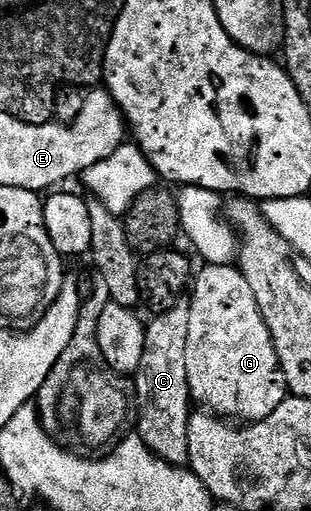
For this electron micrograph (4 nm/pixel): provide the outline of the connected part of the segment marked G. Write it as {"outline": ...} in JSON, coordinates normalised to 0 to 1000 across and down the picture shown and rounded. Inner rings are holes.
{"outline":[[[659,517],[630,534],[614,558],[614,589],[608,613],[614,614],[614,638],[601,638],[601,748],[608,750],[608,773],[637,793],[656,795],[669,804],[714,818],[759,818],[775,826],[810,826],[859,818],[916,781],[923,781],[923,761],[916,757],[916,734],[904,722],[904,710],[884,685],[884,669],[871,661],[871,646],[859,646],[859,630],[833,607],[833,591],[820,591],[820,568],[807,568],[807,552],[775,534],[772,523],[749,517]]]}

